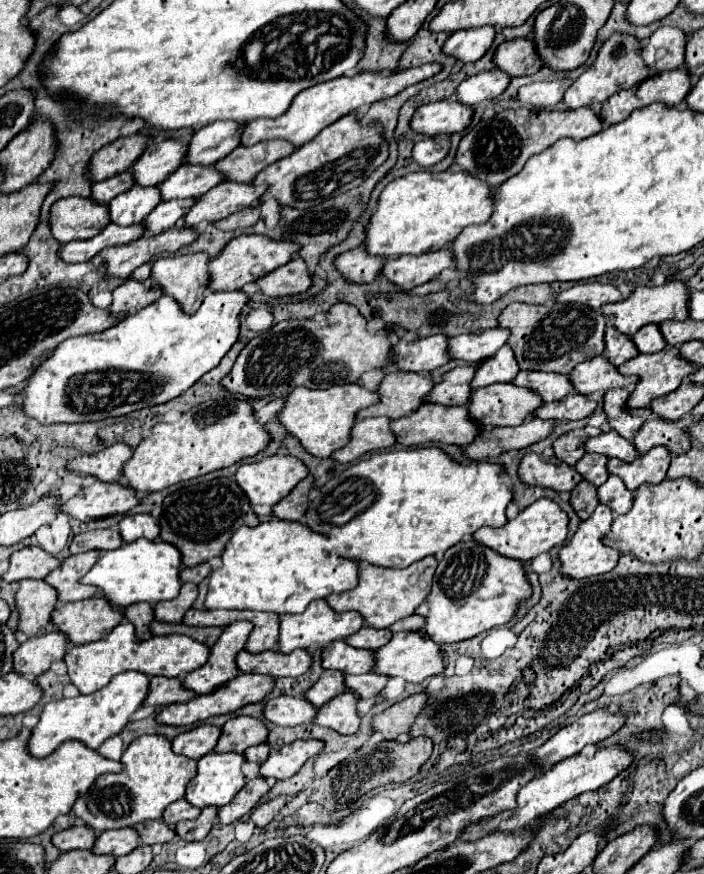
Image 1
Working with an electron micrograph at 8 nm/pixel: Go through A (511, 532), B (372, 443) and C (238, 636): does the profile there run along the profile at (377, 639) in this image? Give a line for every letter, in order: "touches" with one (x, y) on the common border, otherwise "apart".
A: apart
B: apart
C: apart

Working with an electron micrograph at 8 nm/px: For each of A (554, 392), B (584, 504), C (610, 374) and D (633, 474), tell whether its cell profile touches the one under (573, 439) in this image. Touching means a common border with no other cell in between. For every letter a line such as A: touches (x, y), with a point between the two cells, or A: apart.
A: apart
B: apart
C: apart
D: apart

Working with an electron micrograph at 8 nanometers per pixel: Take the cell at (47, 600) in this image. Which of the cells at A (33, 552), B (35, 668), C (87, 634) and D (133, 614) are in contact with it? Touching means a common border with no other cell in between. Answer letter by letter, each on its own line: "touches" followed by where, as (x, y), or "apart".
A: touches (31, 579)
B: touches (42, 635)
C: touches (51, 620)
D: apart

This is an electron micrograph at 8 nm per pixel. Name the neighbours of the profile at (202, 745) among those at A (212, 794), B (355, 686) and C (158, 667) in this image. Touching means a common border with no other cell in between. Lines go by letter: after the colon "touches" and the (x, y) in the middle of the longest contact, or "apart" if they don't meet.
A: touches (204, 755)
B: apart
C: apart

